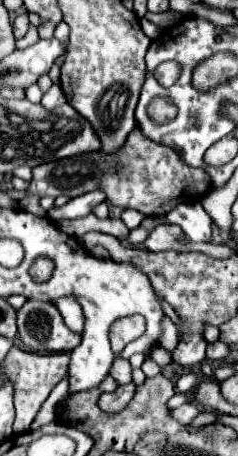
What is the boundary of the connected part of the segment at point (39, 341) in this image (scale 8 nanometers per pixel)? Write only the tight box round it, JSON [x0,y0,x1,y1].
[17,299,81,353]

